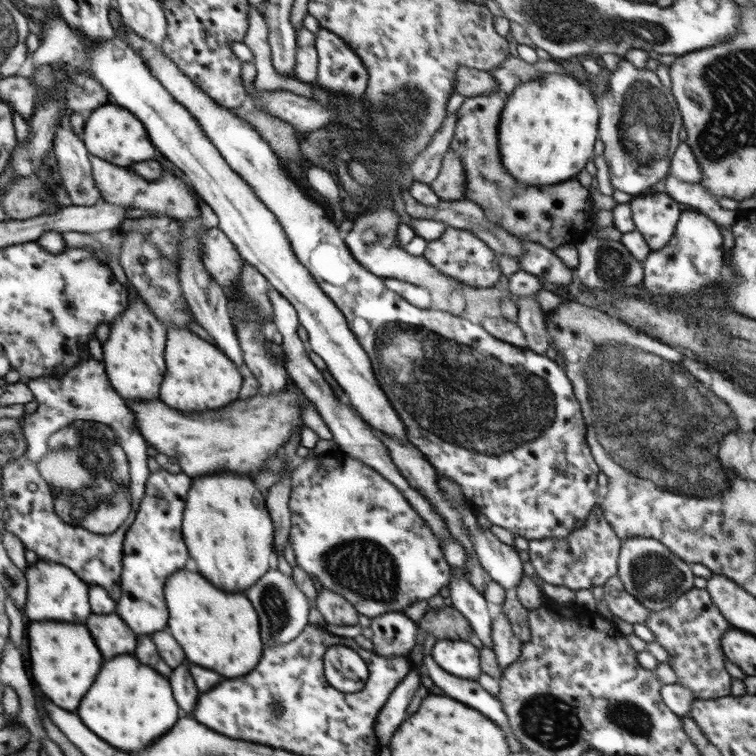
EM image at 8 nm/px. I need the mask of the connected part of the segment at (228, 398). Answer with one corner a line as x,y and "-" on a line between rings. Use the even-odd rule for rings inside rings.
168,329
165,344
164,382
160,400
174,410
196,412
214,410
239,398
244,374
217,346
188,329

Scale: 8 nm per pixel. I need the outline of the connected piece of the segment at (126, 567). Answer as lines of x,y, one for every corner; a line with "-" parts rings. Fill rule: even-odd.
160,470
146,481
135,522
126,531
123,542
122,594
118,599
117,615
140,636
164,630
169,619
165,603
165,580
172,573
191,565
189,550
182,534
183,512
192,478
186,474

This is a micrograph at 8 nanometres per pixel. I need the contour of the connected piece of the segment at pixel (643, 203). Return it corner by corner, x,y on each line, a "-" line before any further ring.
666,193
633,197
628,204
636,232
646,239
651,252
669,245
685,207

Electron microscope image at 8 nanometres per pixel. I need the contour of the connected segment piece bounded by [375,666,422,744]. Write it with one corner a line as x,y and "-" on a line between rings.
411,667
408,675
398,684
398,687
390,694
386,705
380,710
376,719
375,734
382,744
388,744
392,734
396,732
396,726
400,726
406,718
406,708
410,706
410,700
414,693
420,689
420,672
418,667

